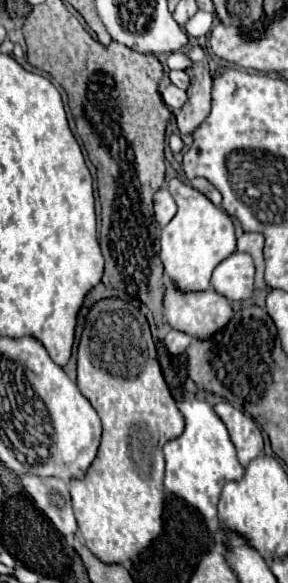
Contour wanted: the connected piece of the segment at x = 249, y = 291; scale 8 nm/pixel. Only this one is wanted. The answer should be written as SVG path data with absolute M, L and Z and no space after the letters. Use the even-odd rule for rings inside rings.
M234 252L212 274L212 288L232 302L244 302L254 294L254 262L250 254Z

